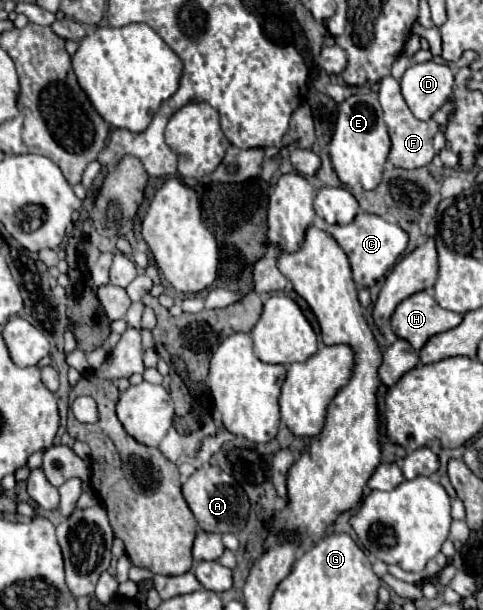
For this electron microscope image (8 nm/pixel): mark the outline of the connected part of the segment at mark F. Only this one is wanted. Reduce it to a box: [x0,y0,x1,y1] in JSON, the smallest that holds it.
[378,77,454,169]

